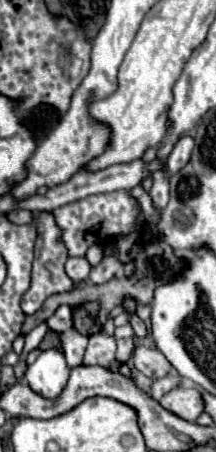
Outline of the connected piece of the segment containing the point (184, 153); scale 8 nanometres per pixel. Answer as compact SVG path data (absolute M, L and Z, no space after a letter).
M182 137L182 141L178 141L178 145L174 147L174 151L168 157L168 171L170 171L170 175L178 173L190 161L192 147L194 147L194 139L192 137Z

